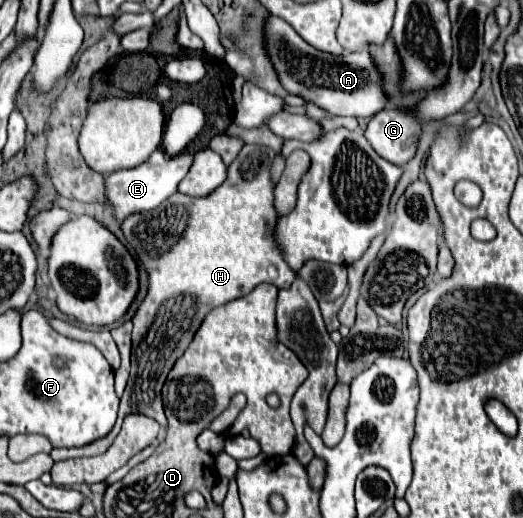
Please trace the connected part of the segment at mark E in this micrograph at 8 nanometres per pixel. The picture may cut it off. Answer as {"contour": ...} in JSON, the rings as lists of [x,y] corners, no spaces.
{"contour":[[[157,149],[139,167],[123,169],[123,171],[115,171],[115,173],[107,175],[107,197],[109,197],[111,207],[115,209],[117,219],[123,221],[131,213],[151,211],[155,207],[159,207],[167,197],[177,193],[179,183],[183,181],[183,177],[187,175],[187,171],[193,165],[193,157],[195,157],[195,153],[189,153],[189,151],[183,151],[175,157],[169,157],[163,149]]]}

